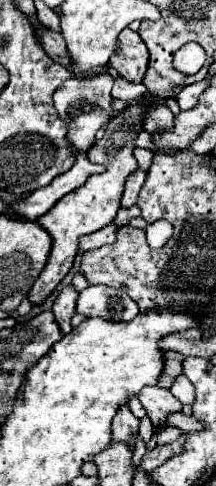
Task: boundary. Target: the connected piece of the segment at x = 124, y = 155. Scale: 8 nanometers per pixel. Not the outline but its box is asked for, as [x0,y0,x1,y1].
[29,92,165,304]

